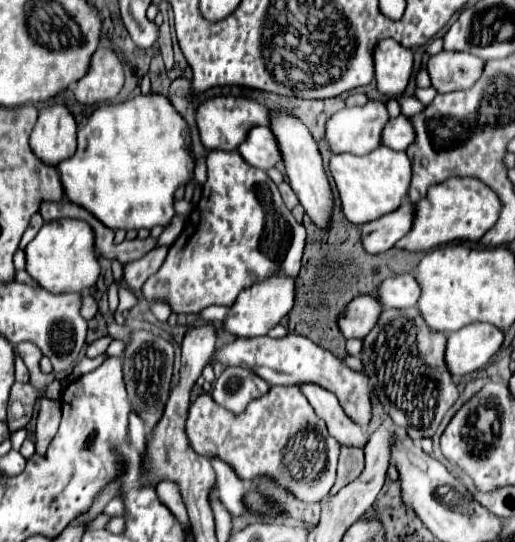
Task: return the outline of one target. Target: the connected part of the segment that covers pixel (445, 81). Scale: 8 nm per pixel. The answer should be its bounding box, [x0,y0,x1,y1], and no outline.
[428,50,484,94]

